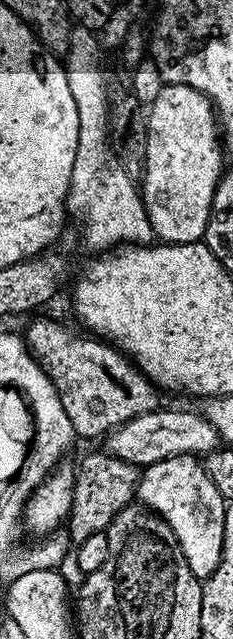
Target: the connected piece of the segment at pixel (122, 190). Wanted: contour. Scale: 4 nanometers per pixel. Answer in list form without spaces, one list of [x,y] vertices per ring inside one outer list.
[[[74,26],[64,62],[69,91],[77,106],[79,127],[67,210],[83,213],[85,243],[89,250],[95,251],[91,253],[102,253],[114,246],[147,245],[154,240],[154,231],[138,184],[117,161],[113,161],[107,126],[109,95],[103,81],[97,39],[98,36],[87,27]]]

